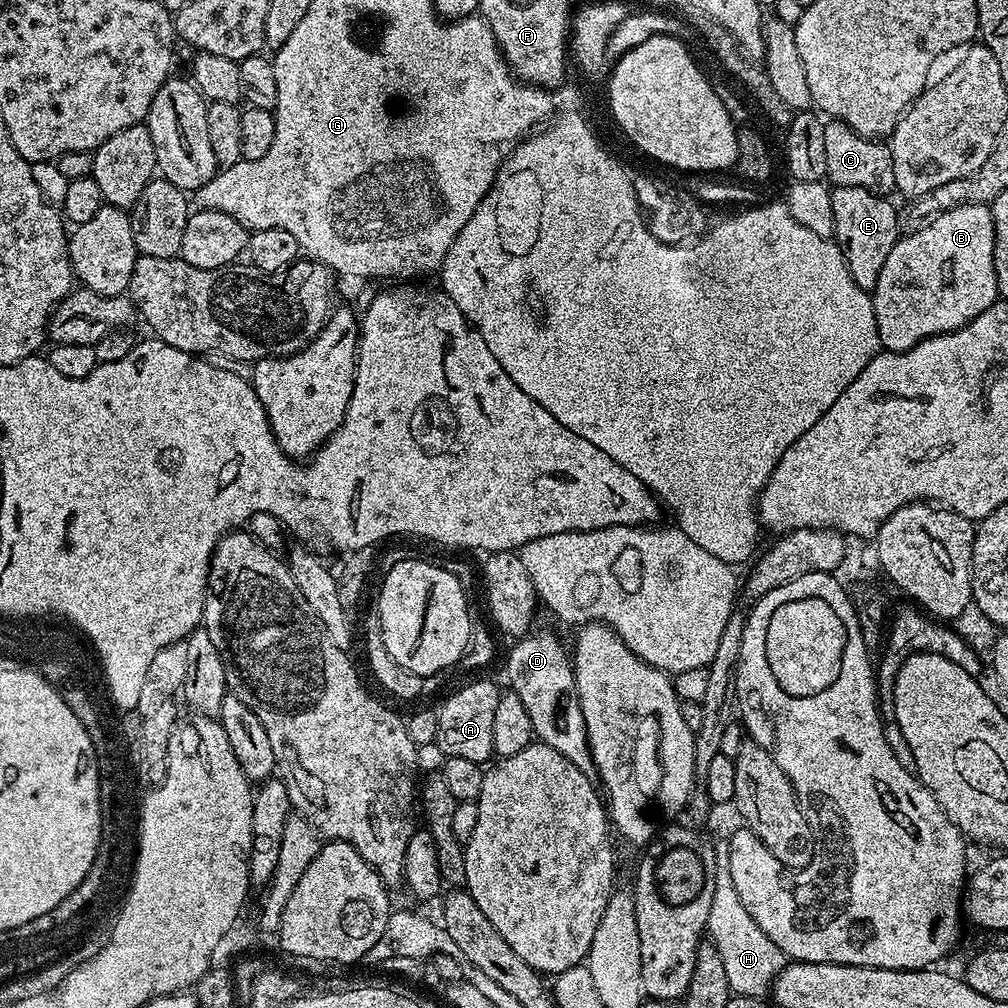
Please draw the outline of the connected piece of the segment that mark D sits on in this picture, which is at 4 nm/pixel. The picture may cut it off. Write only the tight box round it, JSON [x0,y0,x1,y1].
[508,631,596,778]

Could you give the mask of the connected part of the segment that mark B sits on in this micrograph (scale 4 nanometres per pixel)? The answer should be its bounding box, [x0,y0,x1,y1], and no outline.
[870,204,998,352]

